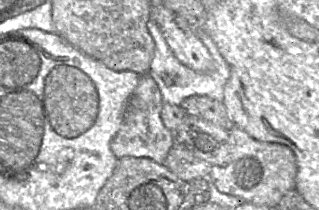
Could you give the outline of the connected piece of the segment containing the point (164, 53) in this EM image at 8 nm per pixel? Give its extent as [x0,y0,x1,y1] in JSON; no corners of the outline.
[147,20,230,105]

